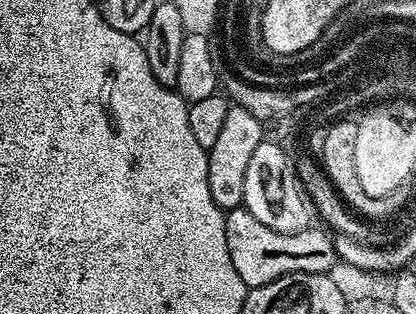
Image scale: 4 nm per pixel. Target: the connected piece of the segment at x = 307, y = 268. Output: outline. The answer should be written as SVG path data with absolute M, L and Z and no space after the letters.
M244 206L230 208L225 212L225 229L227 230L227 250L231 250L231 266L235 266L239 278L243 278L246 289L258 288L267 282L275 282L275 278L286 276L292 272L324 272L328 274L333 264L338 262L334 237L328 231L320 232L317 226L311 226L295 234L283 234L279 230L271 230L271 226L263 226L255 214L251 214Z

